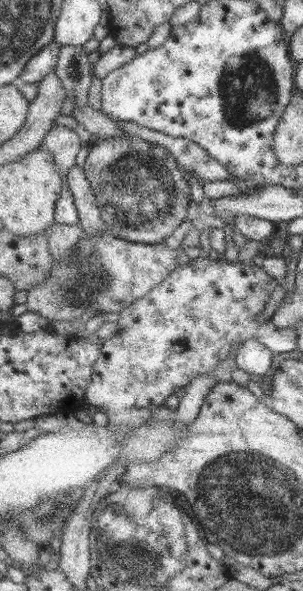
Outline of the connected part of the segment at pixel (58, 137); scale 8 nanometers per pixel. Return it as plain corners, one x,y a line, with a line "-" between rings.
54,127
45,136
42,145
43,148
53,152
57,165
60,166
63,173
66,173
77,165
77,155
79,155
79,151
85,143
81,141
81,137
75,129
71,129
71,127

